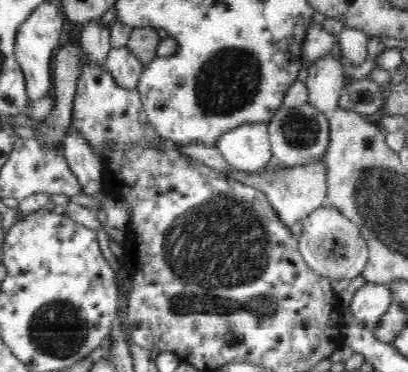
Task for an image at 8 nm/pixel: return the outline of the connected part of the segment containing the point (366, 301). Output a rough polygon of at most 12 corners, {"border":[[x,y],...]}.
{"border":[[368,283],[358,288],[348,308],[374,333],[392,304],[390,286]]}

